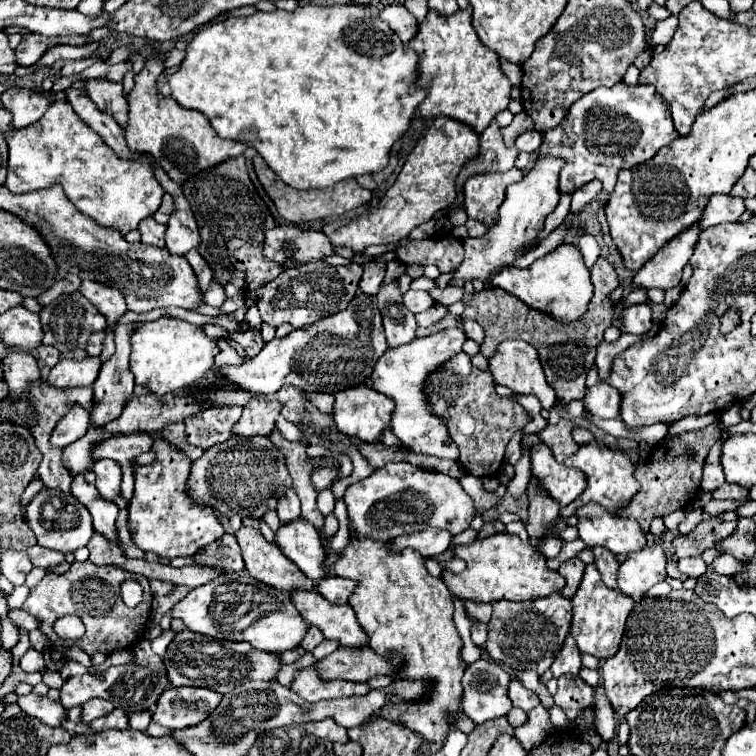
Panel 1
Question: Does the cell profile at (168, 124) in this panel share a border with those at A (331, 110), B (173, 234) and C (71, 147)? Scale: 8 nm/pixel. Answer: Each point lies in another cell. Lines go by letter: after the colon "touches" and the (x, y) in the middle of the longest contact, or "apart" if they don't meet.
A: touches (208, 121)
B: touches (167, 174)
C: touches (151, 156)

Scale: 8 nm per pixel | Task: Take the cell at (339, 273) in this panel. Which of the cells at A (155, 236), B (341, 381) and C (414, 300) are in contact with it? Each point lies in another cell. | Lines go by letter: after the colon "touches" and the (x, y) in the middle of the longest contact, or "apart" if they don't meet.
A: apart
B: touches (327, 315)
C: apart

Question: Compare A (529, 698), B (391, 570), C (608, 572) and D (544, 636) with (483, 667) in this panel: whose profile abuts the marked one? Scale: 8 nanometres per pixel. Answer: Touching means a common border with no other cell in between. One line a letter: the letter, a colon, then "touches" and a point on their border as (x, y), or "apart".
A: touches (507, 693)
B: touches (461, 688)
C: apart
D: touches (497, 663)

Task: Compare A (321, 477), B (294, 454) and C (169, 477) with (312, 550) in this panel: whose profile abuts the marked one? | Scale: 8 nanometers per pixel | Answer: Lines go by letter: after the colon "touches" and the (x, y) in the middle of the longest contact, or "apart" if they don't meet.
A: apart
B: touches (310, 523)
C: apart

